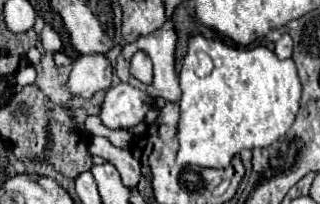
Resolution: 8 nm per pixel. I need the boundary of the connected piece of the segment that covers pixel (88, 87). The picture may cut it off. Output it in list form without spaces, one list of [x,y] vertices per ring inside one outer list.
[[[104,54],[80,56],[68,78],[68,92],[80,98],[92,98],[100,90],[108,90],[112,84],[112,66]]]

